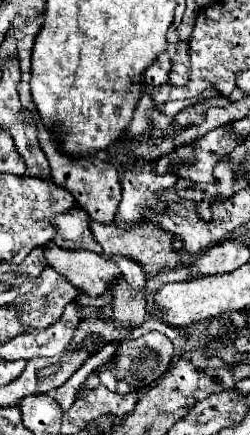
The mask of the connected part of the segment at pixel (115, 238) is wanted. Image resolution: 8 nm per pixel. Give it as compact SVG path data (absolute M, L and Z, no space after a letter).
M90 222L90 228L94 234L94 240L104 248L104 256L108 256L108 258L124 256L124 258L136 262L144 270L146 276L158 276L158 274L162 274L162 270L174 270L174 268L184 266L180 252L174 248L176 238L172 236L172 232L166 232L158 226L154 226L152 222L142 222L136 228L132 228L130 232L118 230L116 224L104 226L104 224Z

